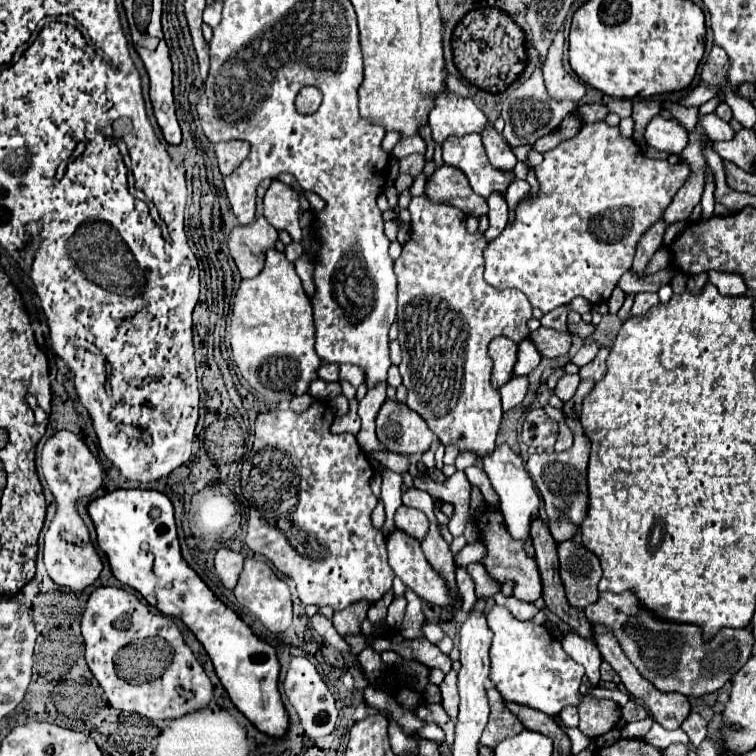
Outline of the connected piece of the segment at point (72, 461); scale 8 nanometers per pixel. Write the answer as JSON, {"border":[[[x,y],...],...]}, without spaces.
{"border":[[[56,432],[44,446],[42,472],[56,500],[56,516],[44,536],[44,564],[50,578],[66,588],[80,590],[92,585],[102,572],[102,560],[90,540],[90,532],[78,514],[78,498],[92,496],[102,486],[102,466],[88,446],[72,432]]]}

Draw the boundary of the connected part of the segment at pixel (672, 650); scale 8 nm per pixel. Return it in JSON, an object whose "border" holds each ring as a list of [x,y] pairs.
{"border":[[[600,592],[598,600],[584,608],[584,612],[590,622],[604,624],[614,632],[624,654],[632,664],[636,664],[642,678],[650,680],[660,692],[680,692],[688,698],[700,698],[724,688],[750,658],[754,646],[754,636],[748,628],[724,628],[710,642],[704,642],[698,626],[660,622],[648,610],[640,608],[632,592]]]}

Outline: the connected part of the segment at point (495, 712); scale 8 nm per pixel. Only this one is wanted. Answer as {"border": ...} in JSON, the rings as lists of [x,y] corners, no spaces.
{"border":[[[488,686],[486,688],[488,692],[488,700],[490,700],[490,720],[488,720],[488,726],[484,728],[484,734],[480,738],[480,744],[482,746],[488,746],[488,748],[494,748],[496,742],[508,738],[508,736],[516,736],[524,730],[522,722],[518,720],[516,714],[512,714],[504,700],[500,698],[500,692],[494,688],[494,686]]]}

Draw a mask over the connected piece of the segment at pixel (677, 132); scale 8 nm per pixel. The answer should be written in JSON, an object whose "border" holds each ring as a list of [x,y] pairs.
{"border":[[[654,116],[646,126],[644,140],[648,146],[656,150],[666,150],[670,154],[680,154],[688,144],[686,128],[680,126],[676,120],[668,120],[664,116]]]}

